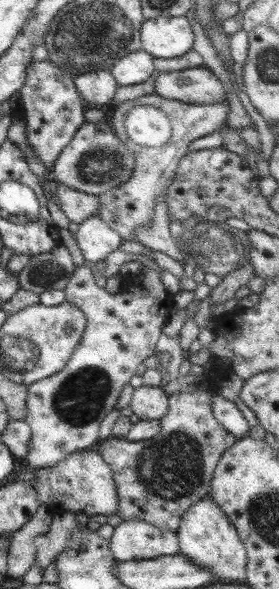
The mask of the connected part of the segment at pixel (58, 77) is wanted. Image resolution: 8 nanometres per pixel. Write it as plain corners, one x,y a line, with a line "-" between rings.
34,61
27,68
27,78
19,92
22,95
22,109
28,135
28,145
51,172
60,152
74,137
84,123
84,103
80,92
74,87
74,77
70,72
50,61

